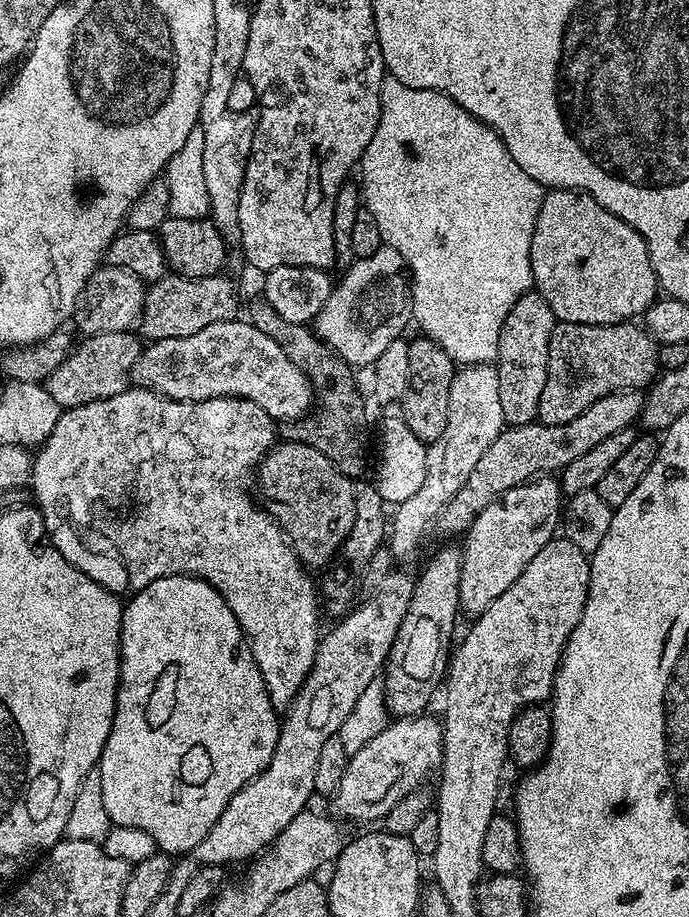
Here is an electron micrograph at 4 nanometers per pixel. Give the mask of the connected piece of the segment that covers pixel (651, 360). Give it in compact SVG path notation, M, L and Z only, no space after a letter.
M559 321L550 338L546 386L538 402L539 423L565 425L587 407L614 392L649 387L659 373L659 347L635 323L584 324Z

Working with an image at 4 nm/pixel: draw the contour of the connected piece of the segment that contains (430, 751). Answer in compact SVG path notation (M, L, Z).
M428 715L393 719L362 750L349 755L346 774L342 774L338 790L330 797L337 817L345 816L340 817L345 821L383 821L384 815L394 810L406 794L416 791L431 772L433 775L439 769L444 757L444 725L437 717L435 720Z

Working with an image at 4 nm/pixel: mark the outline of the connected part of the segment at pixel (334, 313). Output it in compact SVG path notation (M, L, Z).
M382 246L374 254L353 259L349 268L343 269L341 280L335 281L330 298L326 298L326 306L316 316L314 331L337 357L353 369L370 366L390 346L390 342L401 339L403 330L412 320L412 285L410 273L398 250Z

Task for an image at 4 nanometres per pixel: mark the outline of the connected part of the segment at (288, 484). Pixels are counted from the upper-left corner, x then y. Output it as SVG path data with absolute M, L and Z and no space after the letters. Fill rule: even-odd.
M285 439L286 442L277 443L264 455L262 463L254 476L254 488L264 495L262 507L275 520L276 525L288 538L292 551L305 569L320 568L323 564L333 563L332 555L343 549L344 539L350 534L354 526L354 510L356 509L356 490L353 481L344 476L314 446L305 444L303 440Z

